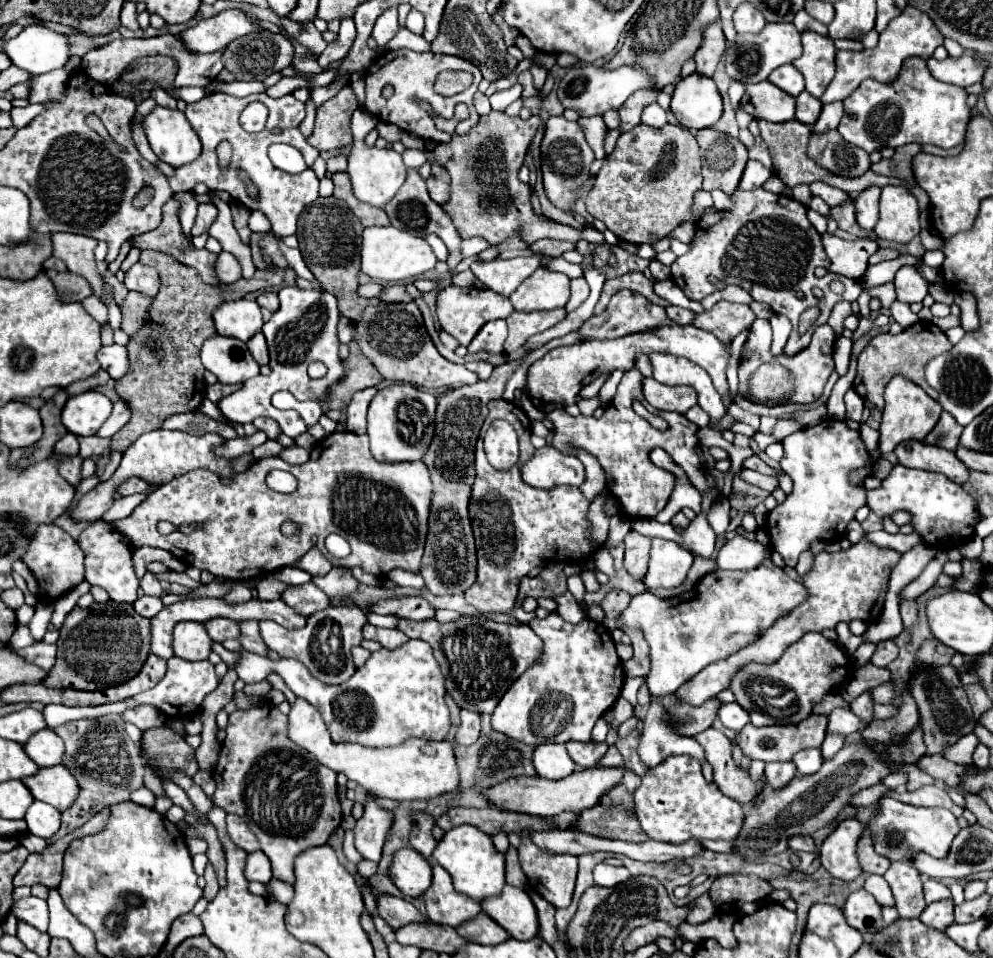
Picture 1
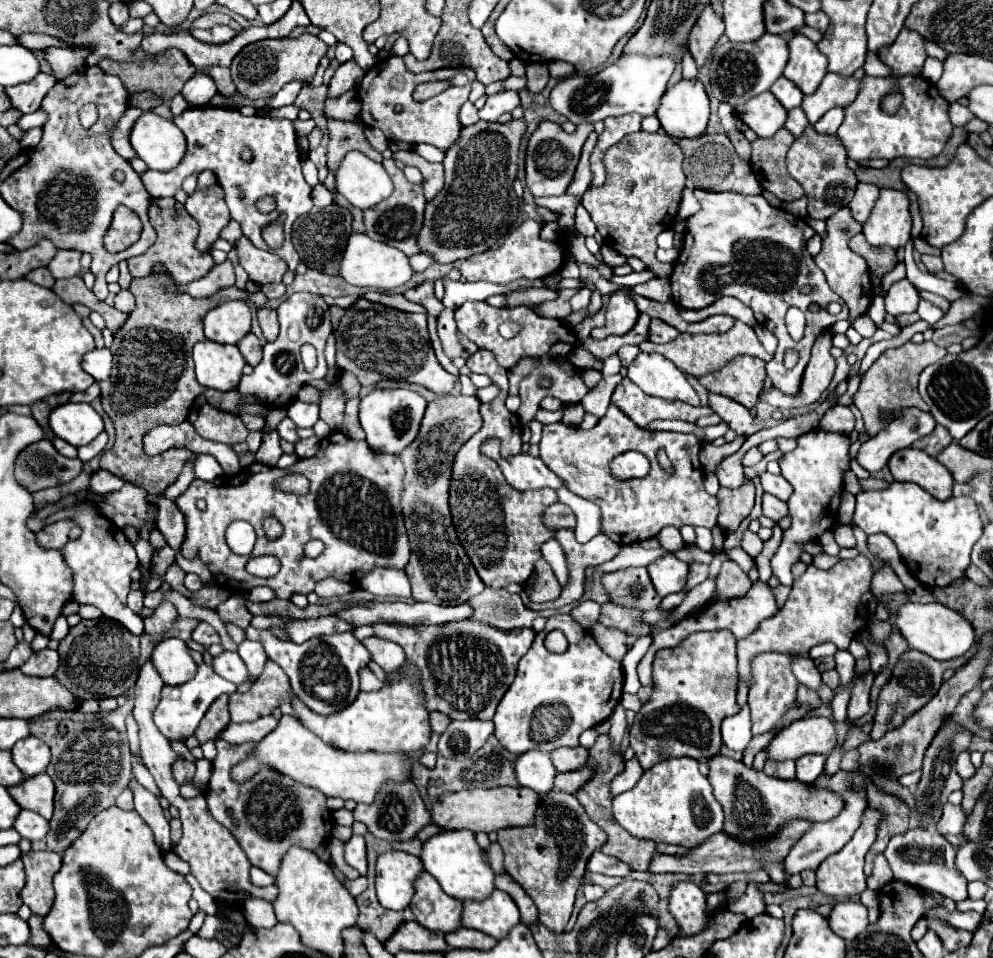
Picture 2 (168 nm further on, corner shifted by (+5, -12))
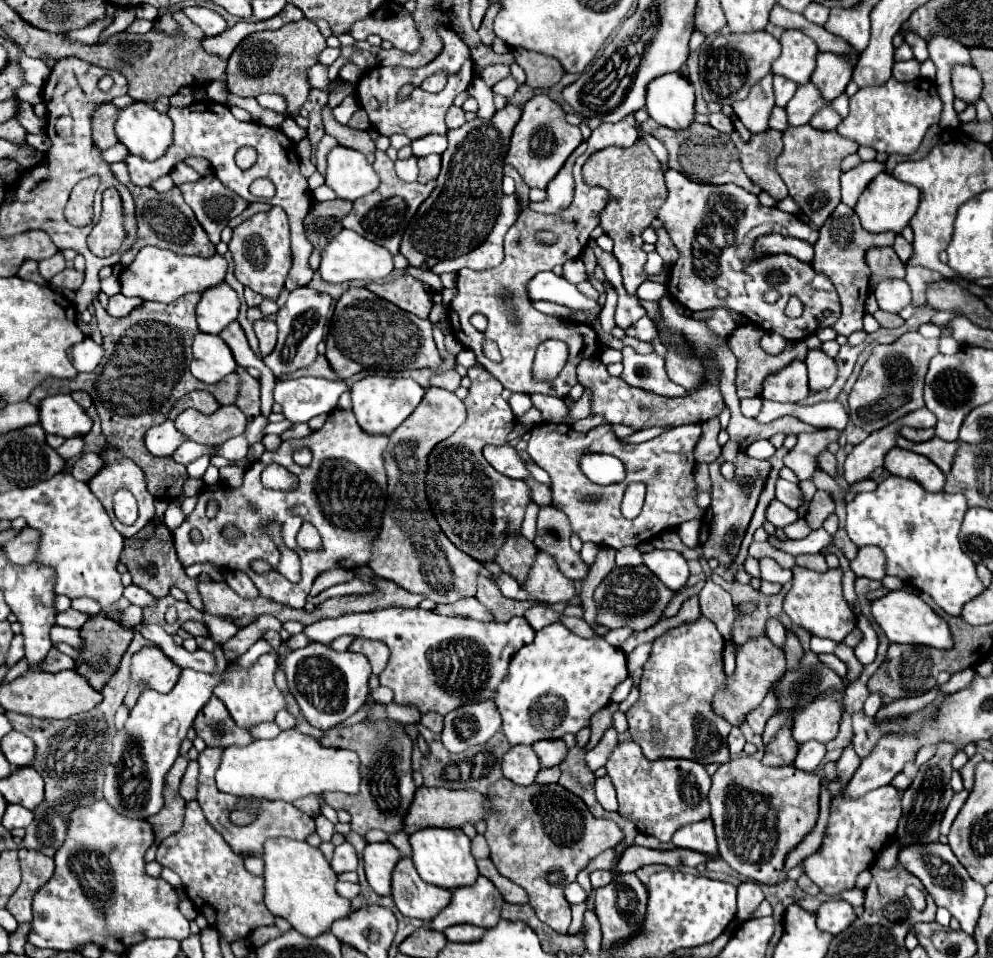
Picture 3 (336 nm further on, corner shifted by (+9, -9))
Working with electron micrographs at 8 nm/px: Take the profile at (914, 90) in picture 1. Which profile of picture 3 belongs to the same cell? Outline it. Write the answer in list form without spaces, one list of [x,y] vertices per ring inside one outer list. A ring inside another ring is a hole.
[[[891,78],[883,86],[873,88],[861,88],[855,96],[851,96],[851,112],[849,116],[837,126],[837,132],[841,136],[855,140],[861,146],[875,148],[877,152],[887,154],[901,154],[911,156],[917,152],[925,132],[929,126],[939,122],[943,104],[935,92],[935,100],[929,94],[929,84],[925,80],[913,80],[913,82],[899,82]]]

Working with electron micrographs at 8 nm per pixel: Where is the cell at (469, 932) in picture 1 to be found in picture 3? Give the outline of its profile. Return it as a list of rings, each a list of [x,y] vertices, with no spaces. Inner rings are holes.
[[[457,924],[457,926],[447,928],[443,934],[447,936],[449,942],[475,942],[483,936],[483,932],[485,928],[479,928],[473,924]]]

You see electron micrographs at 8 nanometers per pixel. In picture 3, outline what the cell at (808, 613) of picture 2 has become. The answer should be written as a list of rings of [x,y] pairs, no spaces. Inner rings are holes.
[[[795,566],[793,568],[793,588],[785,596],[785,612],[791,616],[793,624],[807,628],[815,636],[829,638],[833,642],[843,642],[843,638],[857,626],[857,618],[843,598],[841,578],[843,578],[841,568],[819,574],[819,572]]]

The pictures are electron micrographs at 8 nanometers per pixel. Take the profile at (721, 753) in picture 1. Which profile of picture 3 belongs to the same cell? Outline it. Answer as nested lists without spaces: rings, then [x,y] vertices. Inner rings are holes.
[[[739,756],[721,764],[711,778],[709,804],[719,856],[735,872],[759,884],[777,884],[787,854],[817,822],[821,776],[815,772],[801,772],[795,766],[773,768],[751,756]]]

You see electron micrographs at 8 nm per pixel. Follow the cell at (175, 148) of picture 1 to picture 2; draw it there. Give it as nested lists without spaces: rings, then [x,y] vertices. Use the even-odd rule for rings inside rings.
[[[145,111],[133,125],[131,145],[147,167],[155,171],[171,171],[187,151],[185,135],[179,127],[153,111]]]

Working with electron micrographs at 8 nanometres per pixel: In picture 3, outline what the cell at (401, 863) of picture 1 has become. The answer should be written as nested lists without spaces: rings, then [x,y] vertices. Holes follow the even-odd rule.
[[[377,842],[367,844],[363,850],[363,868],[369,886],[381,894],[387,896],[391,892],[391,872],[401,858],[399,850],[389,842]]]

